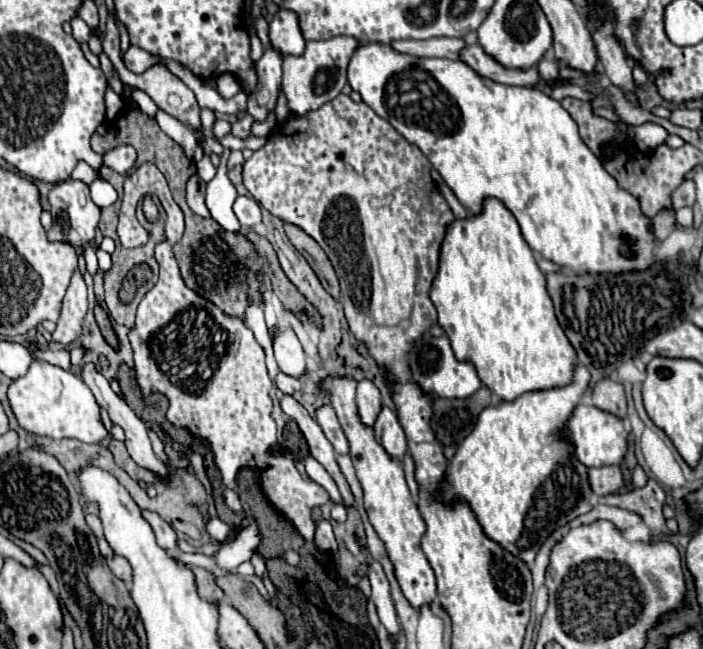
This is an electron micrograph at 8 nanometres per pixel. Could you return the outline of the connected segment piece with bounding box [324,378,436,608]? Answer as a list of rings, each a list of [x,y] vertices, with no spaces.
[[[328,378],[324,382],[324,388],[330,390],[330,394],[332,394],[332,408],[336,410],[338,420],[344,428],[344,434],[350,442],[350,458],[354,462],[356,476],[364,490],[364,508],[366,508],[368,520],[386,546],[386,552],[394,566],[394,574],[400,584],[400,590],[412,608],[430,606],[436,598],[436,578],[434,578],[434,570],[430,568],[430,562],[426,560],[426,556],[420,548],[422,536],[426,532],[426,524],[418,512],[416,502],[410,496],[410,490],[404,480],[402,464],[398,460],[390,460],[390,456],[386,456],[384,448],[374,440],[372,428],[366,428],[360,424],[358,410],[354,404],[354,394],[356,394],[354,380]]]

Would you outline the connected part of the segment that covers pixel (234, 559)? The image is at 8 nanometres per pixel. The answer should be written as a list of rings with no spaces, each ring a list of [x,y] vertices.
[[[244,520],[242,522],[242,532],[240,538],[234,542],[222,544],[218,556],[216,556],[216,566],[224,572],[234,572],[242,562],[248,562],[258,546],[258,528],[254,520]]]

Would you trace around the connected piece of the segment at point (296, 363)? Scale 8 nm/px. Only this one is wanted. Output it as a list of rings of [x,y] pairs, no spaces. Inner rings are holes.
[[[292,330],[284,332],[284,334],[276,334],[276,340],[274,340],[274,354],[276,354],[276,362],[280,366],[280,370],[286,374],[286,376],[292,376],[292,378],[302,378],[306,372],[308,372],[308,366],[306,366],[306,356],[304,356],[304,350],[298,342],[298,338],[294,336]]]

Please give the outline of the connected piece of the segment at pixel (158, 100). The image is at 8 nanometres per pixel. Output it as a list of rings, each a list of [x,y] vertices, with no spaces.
[[[112,58],[112,64],[114,64],[114,68],[116,68],[116,72],[120,74],[120,80],[122,80],[124,84],[130,84],[130,86],[136,86],[136,88],[144,90],[144,92],[154,100],[154,104],[156,104],[160,110],[164,110],[166,114],[178,118],[182,124],[186,124],[186,126],[196,134],[196,138],[198,138],[200,142],[206,138],[206,136],[204,136],[204,130],[202,130],[202,122],[200,122],[200,106],[198,106],[198,100],[196,100],[194,92],[192,92],[180,78],[176,78],[174,74],[170,74],[166,66],[158,64],[158,68],[150,68],[150,70],[146,70],[144,74],[132,74],[130,70],[126,70],[126,66],[122,64],[120,58],[118,58],[118,60]]]

